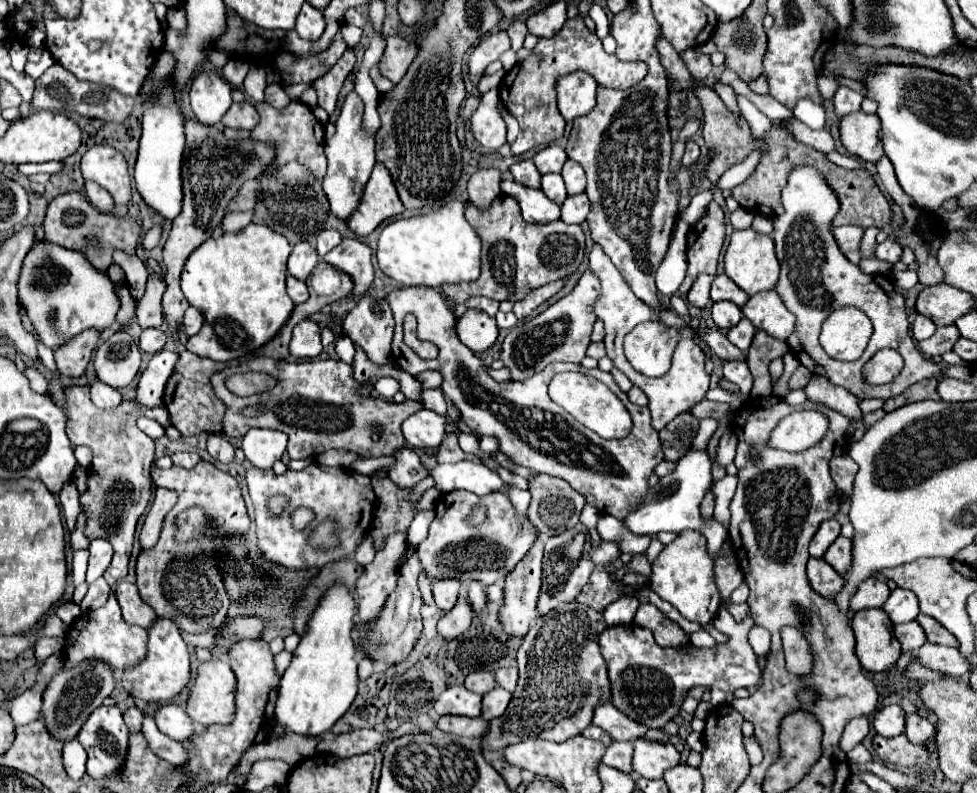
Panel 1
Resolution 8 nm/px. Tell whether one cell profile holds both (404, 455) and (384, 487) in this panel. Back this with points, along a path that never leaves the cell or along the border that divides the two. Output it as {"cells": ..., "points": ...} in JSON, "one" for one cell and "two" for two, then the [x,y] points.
{"cells":"two","points":[[387,475],[390,477],[390,480],[393,480],[403,490],[410,490],[411,487],[419,484],[429,475]]}

